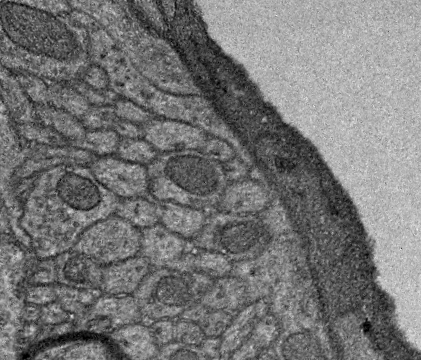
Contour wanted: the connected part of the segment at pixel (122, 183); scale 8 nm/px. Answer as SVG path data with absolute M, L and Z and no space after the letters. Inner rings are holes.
M109 155L96 157L88 167L97 181L115 193L120 200L149 195L149 179L144 165Z

